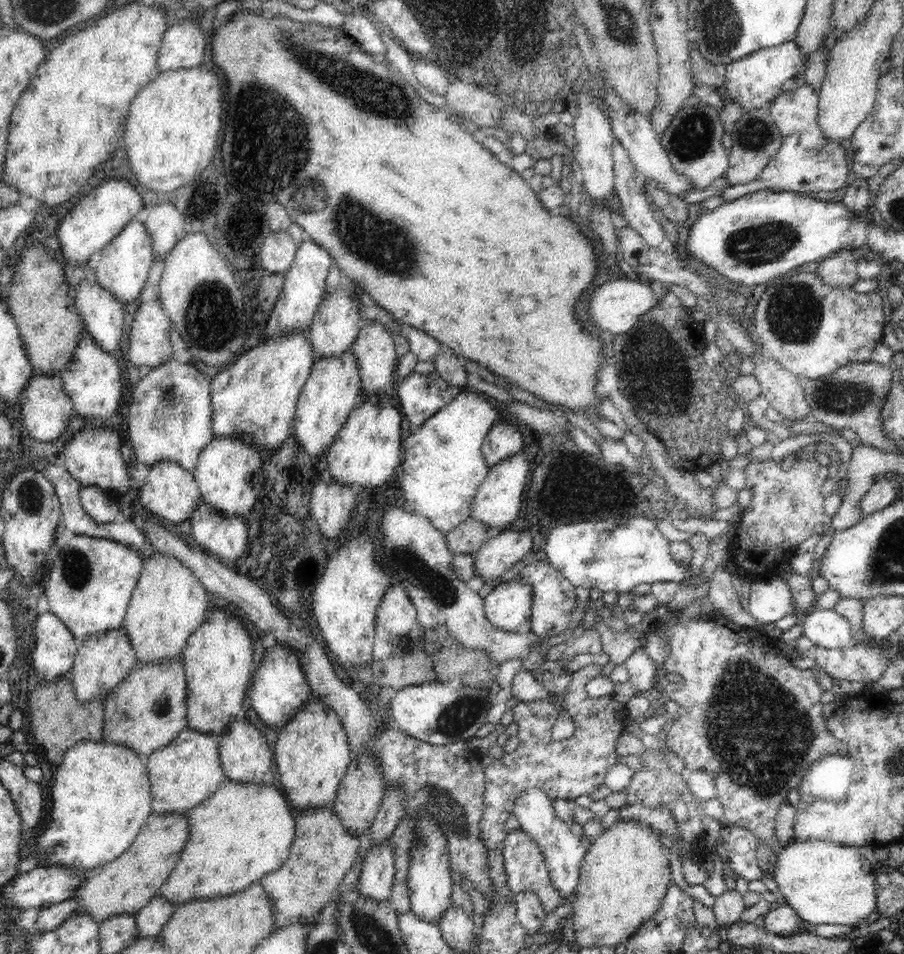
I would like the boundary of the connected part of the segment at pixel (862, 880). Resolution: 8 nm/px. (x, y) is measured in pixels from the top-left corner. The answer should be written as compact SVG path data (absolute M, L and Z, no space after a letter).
M823 840L792 841L773 857L771 867L778 886L778 896L785 898L786 904L810 927L816 924L853 926L868 917L876 908L875 876L885 869L881 860L874 855L873 847L844 846Z

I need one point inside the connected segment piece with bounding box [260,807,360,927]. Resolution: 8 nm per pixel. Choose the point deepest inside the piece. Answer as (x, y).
(322, 852)

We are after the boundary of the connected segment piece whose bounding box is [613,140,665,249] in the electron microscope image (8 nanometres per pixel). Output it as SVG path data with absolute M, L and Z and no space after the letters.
M619 140L613 142L613 161L616 176L615 194L618 194L622 201L627 226L637 230L647 246L658 249L665 237L664 229L656 218L653 218L651 203L641 192L642 178Z

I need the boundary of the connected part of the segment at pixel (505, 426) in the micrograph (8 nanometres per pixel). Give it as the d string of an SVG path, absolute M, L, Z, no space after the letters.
M507 420L499 421L490 428L481 446L485 463L492 468L494 464L515 456L522 450L522 434Z

